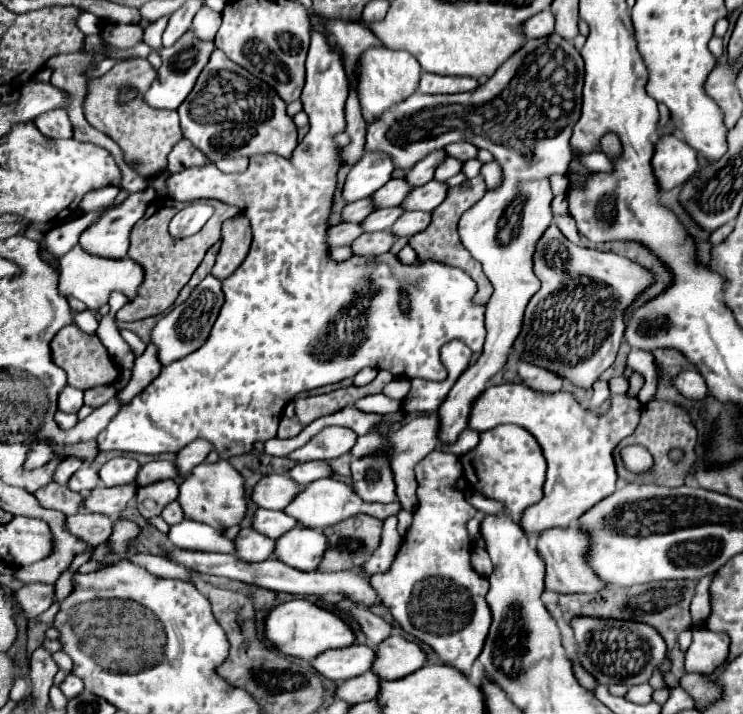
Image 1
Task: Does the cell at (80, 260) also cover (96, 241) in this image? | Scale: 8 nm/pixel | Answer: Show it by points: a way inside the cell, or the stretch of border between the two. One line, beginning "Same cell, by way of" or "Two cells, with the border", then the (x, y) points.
Two cells, with the border (79, 244), (84, 251), (87, 251), (88, 253), (90, 253), (90, 255), (95, 255), (99, 258), (111, 260), (120, 260), (128, 258)

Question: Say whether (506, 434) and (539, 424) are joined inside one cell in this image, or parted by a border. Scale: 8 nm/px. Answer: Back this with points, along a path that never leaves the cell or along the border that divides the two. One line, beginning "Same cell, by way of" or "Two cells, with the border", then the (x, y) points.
Two cells, with the border (479, 432), (486, 432), (498, 425), (505, 424), (520, 425), (520, 427), (527, 429), (542, 448), (542, 453), (547, 463), (545, 480)

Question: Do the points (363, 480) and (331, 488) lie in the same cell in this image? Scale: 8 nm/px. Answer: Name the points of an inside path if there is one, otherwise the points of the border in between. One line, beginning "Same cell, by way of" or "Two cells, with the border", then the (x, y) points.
Two cells, with the border (351, 477), (353, 481), (351, 486), (361, 500), (385, 504), (399, 502)

